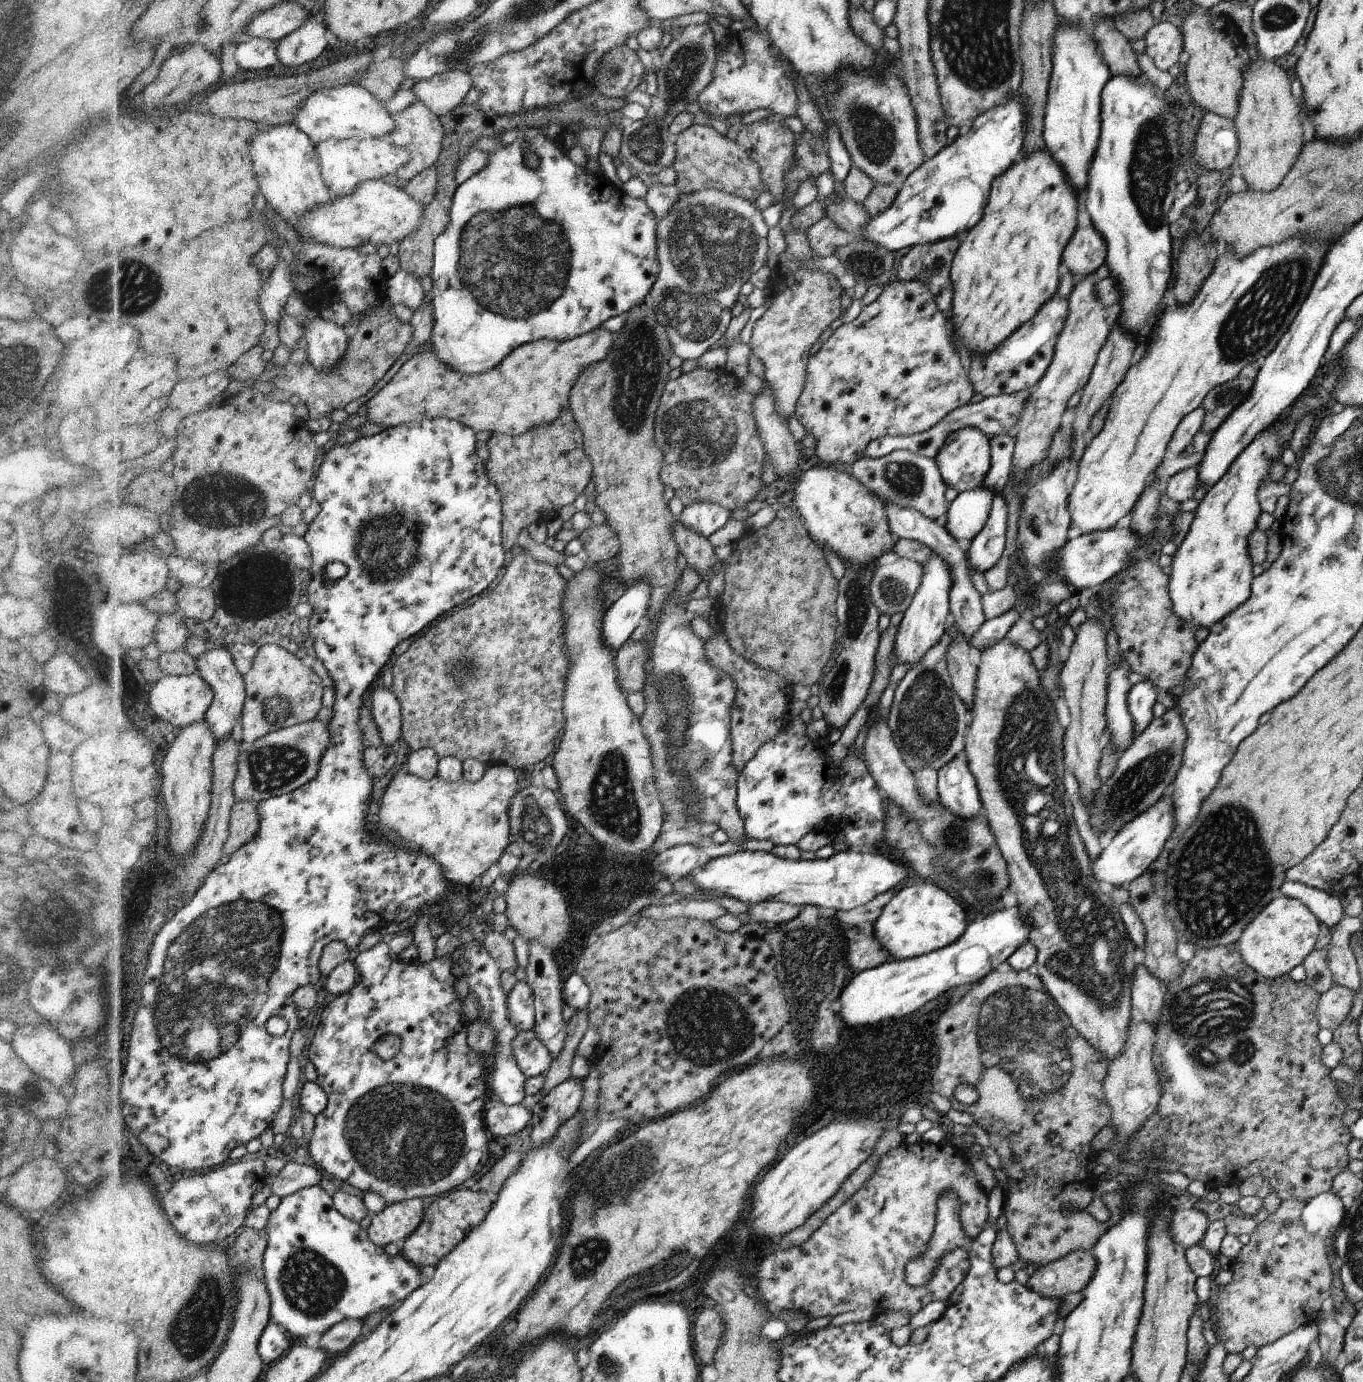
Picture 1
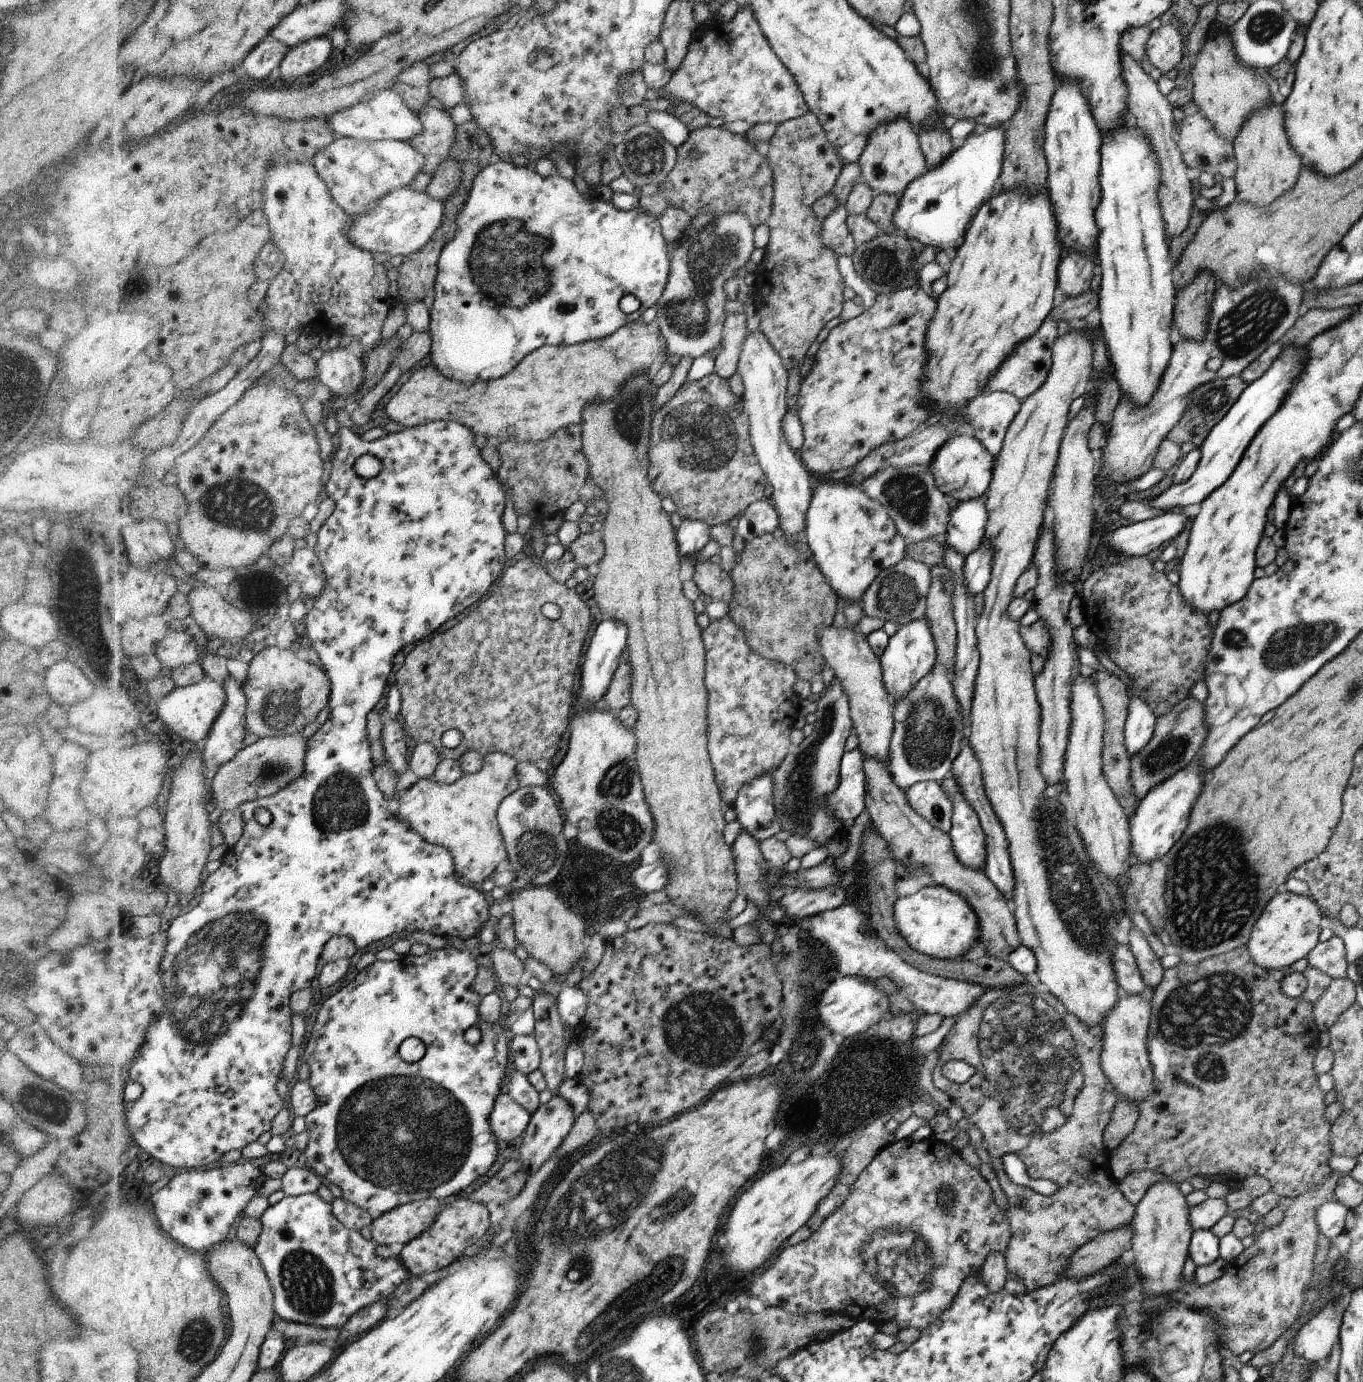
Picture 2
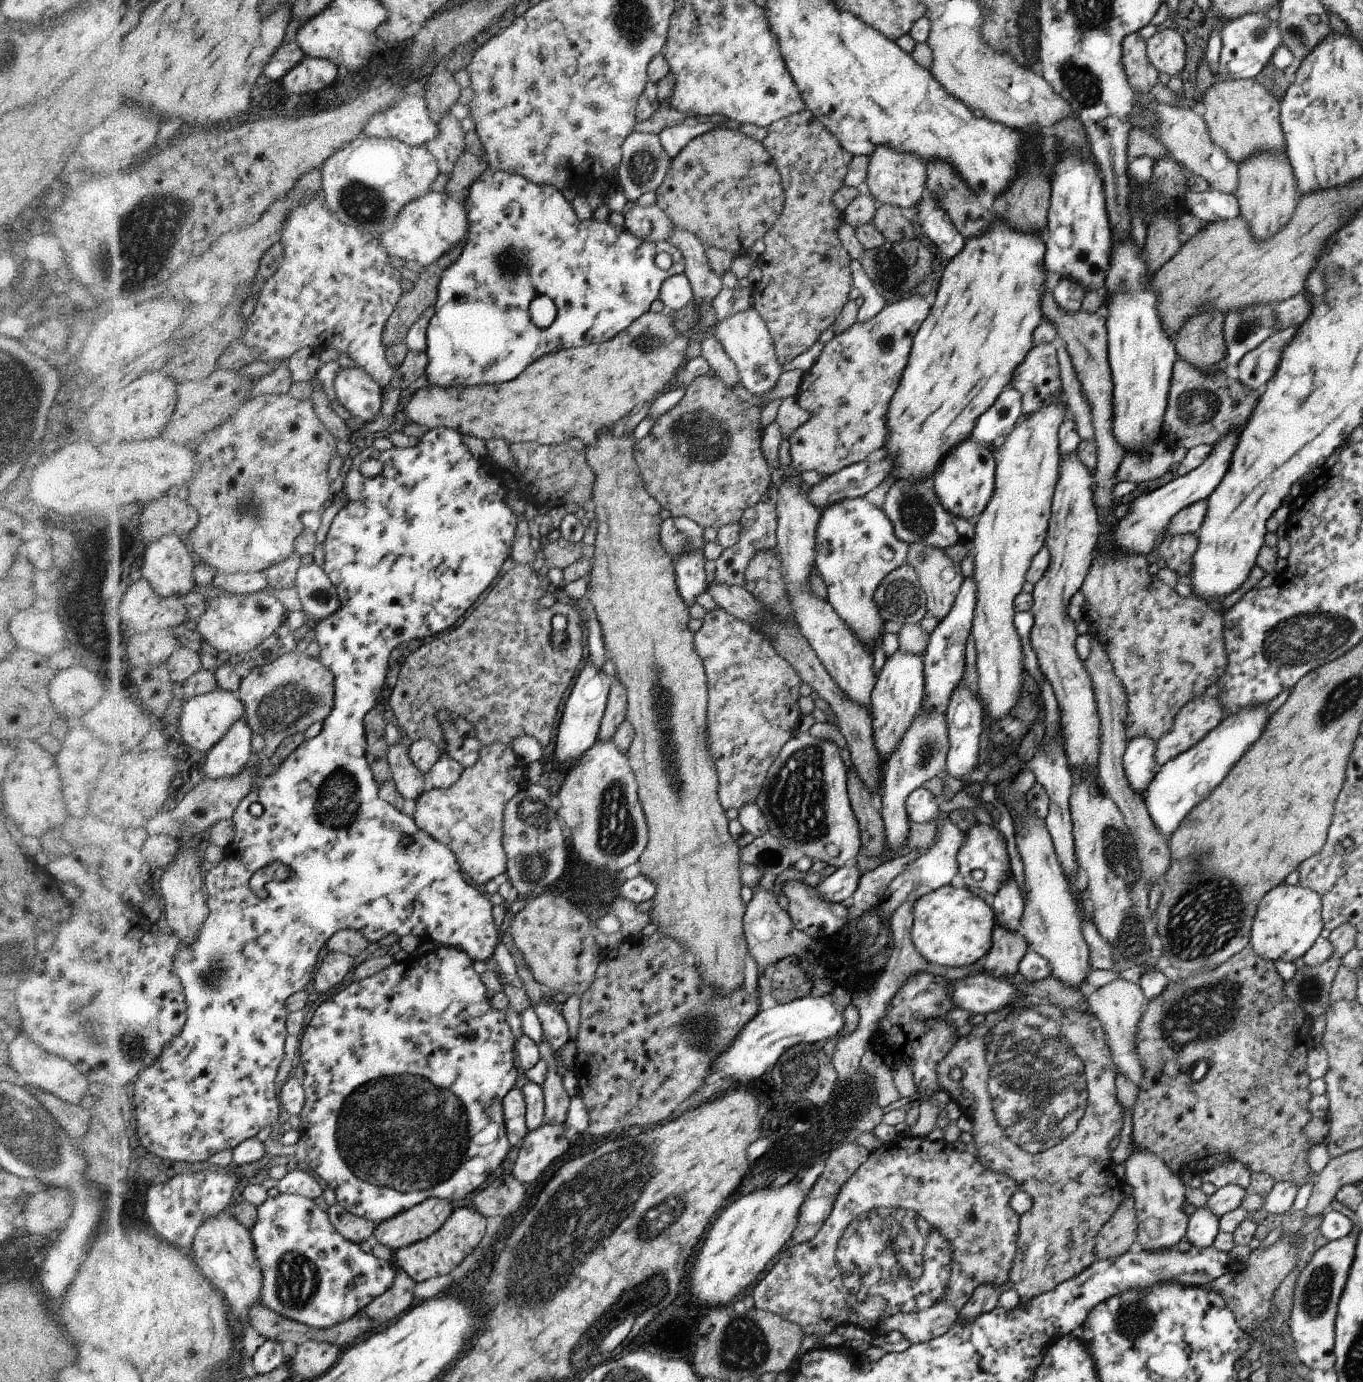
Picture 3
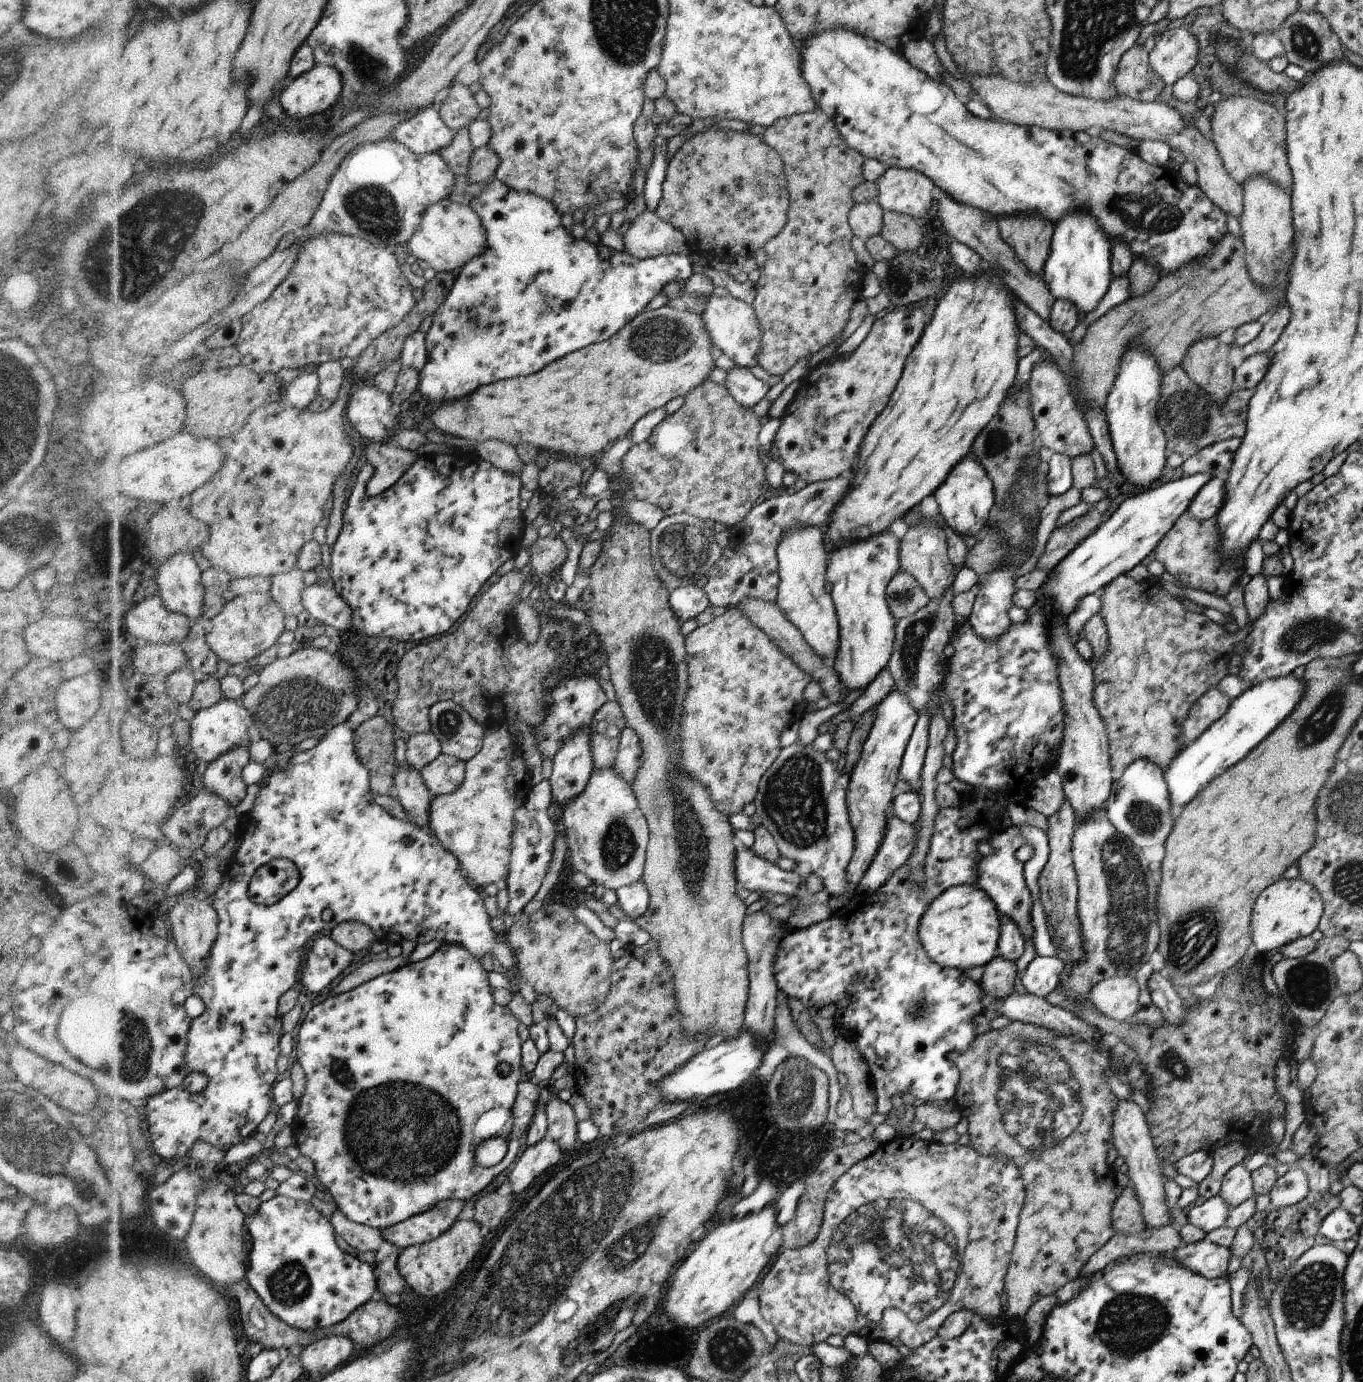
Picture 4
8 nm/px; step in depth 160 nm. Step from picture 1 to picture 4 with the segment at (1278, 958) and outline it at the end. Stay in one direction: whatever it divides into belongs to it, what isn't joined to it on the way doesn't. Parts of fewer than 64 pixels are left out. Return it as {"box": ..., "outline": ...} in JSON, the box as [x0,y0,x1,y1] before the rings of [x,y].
{"box":[1254,877,1324,955],"outline":[[[1296,877],[1277,880],[1258,900],[1258,912],[1254,912],[1254,944],[1256,955],[1274,953],[1286,943],[1307,937],[1318,928],[1323,915],[1324,903],[1320,893],[1310,884]]]}

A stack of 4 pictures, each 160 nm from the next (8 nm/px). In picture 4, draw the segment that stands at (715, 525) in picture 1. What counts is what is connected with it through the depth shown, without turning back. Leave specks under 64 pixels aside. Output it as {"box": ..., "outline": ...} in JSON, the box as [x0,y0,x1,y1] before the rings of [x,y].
{"box":[669,585,710,623],"outline":[[[696,585],[678,587],[669,594],[669,605],[677,619],[683,623],[696,618],[710,606],[708,597],[702,588]]]}

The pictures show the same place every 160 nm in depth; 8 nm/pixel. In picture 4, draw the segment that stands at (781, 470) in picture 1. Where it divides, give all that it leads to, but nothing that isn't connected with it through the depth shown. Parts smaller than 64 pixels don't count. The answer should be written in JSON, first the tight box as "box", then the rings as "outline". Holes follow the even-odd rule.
{"box":[700,294,840,663],"outline":[[[712,294],[707,298],[703,313],[700,315],[704,318],[705,327],[716,348],[734,359],[742,368],[749,369],[757,365],[757,360],[760,359],[762,328],[752,304],[749,305],[730,294],[723,297]],[[806,527],[788,531],[778,545],[782,552],[780,565],[780,594],[778,608],[803,634],[805,641],[825,662],[833,663],[840,650],[840,626],[833,595],[826,592],[828,554],[822,544],[822,532],[818,528]]]}

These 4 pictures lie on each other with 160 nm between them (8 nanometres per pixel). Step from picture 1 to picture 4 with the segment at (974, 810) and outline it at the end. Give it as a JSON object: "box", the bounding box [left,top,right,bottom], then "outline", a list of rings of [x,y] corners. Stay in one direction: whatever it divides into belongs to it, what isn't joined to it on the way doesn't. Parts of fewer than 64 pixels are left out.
{"box":[976,825,1034,938],"outline":[[[1011,825],[1006,830],[994,833],[988,840],[996,849],[996,854],[982,857],[979,864],[979,875],[976,886],[984,889],[989,894],[997,908],[1000,910],[1000,916],[1009,918],[1019,931],[1023,934],[1023,938],[1033,938],[1034,929],[1031,923],[1030,911],[1032,908],[1032,897],[1030,891],[1024,881],[1023,863],[1016,859],[1014,852],[1020,848],[1024,842],[1024,838],[1020,835],[1020,829],[1016,825]]]}

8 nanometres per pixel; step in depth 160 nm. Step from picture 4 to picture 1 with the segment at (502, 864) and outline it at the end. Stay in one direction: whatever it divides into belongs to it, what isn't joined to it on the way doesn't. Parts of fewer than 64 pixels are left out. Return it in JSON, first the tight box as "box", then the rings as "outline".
{"box":[375,765,518,886],"outline":[[[488,765],[484,778],[478,782],[464,781],[450,783],[436,776],[431,780],[422,780],[404,770],[399,771],[388,784],[382,796],[379,815],[375,818],[375,826],[381,836],[394,842],[398,848],[412,850],[430,856],[442,866],[445,878],[451,884],[471,886],[472,882],[482,876],[494,862],[499,862],[504,848],[508,846],[508,810],[510,798],[518,792],[516,774],[509,765]]]}

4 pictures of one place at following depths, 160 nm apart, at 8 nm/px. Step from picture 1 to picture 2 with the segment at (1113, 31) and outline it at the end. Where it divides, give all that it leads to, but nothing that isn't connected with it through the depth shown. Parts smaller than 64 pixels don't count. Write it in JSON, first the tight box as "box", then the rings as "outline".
{"box":[1121,52,1195,240],"outline":[[[1122,52],[1121,69],[1124,73],[1126,84],[1129,87],[1129,112],[1133,123],[1139,129],[1144,130],[1152,145],[1153,151],[1157,154],[1157,160],[1161,166],[1162,184],[1158,192],[1160,208],[1164,214],[1166,224],[1165,231],[1168,240],[1179,237],[1190,224],[1190,217],[1195,213],[1193,201],[1195,196],[1192,193],[1192,172],[1189,166],[1183,161],[1176,142],[1176,122],[1172,107],[1168,99],[1160,93],[1157,83],[1142,69],[1140,62],[1134,60],[1130,55]]]}

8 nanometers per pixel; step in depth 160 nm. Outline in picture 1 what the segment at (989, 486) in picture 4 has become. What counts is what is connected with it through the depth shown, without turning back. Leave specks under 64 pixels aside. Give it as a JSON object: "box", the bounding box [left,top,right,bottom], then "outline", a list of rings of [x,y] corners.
{"box":[935,427,990,493],"outline":[[[965,427],[954,432],[945,447],[935,457],[942,480],[947,488],[954,488],[958,493],[983,487],[990,471],[990,440],[981,429]]]}

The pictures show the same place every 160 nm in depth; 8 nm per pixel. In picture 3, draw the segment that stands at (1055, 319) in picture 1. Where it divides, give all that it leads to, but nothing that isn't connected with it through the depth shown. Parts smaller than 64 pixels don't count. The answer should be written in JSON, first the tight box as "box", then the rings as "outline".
{"box":[1010,343,1064,417],"outline":[[[1053,343],[1033,347],[1025,362],[1016,368],[1010,386],[1022,393],[1023,416],[1026,417],[1052,403],[1064,402],[1057,347]]]}

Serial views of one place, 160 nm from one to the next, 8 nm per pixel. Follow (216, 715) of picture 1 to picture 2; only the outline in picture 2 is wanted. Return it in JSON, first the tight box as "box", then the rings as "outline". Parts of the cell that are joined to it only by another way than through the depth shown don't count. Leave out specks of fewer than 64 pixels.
{"box":[204,678,249,768],"outline":[[[228,678],[226,682],[226,694],[229,696],[229,700],[226,700],[226,708],[222,712],[222,716],[218,716],[218,723],[214,724],[213,732],[210,732],[206,749],[204,752],[204,758],[206,758],[206,765],[210,768],[225,767],[226,764],[236,759],[236,756],[242,752],[246,747],[246,732],[249,731],[249,697],[246,693],[244,683],[238,683],[234,678]]]}

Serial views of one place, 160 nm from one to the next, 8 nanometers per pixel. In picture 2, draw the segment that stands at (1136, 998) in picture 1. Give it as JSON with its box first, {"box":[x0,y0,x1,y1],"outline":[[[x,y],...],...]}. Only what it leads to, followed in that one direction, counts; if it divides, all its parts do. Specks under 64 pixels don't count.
{"box":[1112,941,1152,998],"outline":[[[1122,941],[1114,947],[1112,962],[1113,968],[1116,970],[1120,994],[1137,994],[1149,998],[1152,988],[1143,981],[1135,956],[1132,954],[1128,943]]]}

